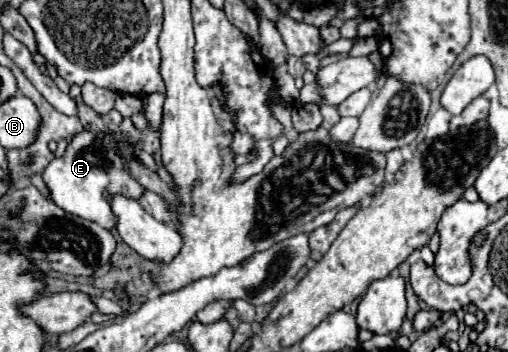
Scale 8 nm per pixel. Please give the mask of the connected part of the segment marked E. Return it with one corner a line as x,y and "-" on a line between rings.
80,131
80,135
74,135
72,141
68,143
68,149
62,157
52,159
50,165
44,169
44,181
50,189
52,201
82,219
94,221
104,229
114,229
116,227
116,215
112,213
112,207
108,203
108,195
124,195
128,199
140,199
144,195
144,187
130,175
130,171
124,167
128,165
130,159
136,157
136,145
126,139
124,133
120,131
110,131
110,133
100,133
96,135
94,131

